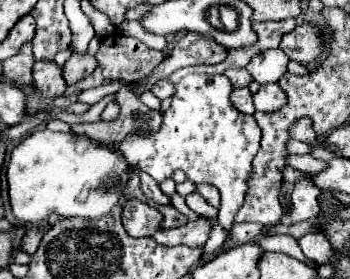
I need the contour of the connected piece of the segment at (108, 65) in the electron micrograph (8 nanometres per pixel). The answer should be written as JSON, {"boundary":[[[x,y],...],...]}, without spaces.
{"boundary":[[[106,35],[102,37],[104,43],[104,51],[100,55],[100,63],[96,67],[96,71],[92,75],[88,75],[86,79],[74,83],[74,85],[68,85],[66,91],[64,91],[64,97],[70,97],[78,91],[84,91],[84,89],[90,89],[90,87],[100,87],[104,79],[114,79],[114,81],[124,81],[126,85],[136,85],[136,83],[142,83],[144,79],[148,79],[154,69],[158,67],[158,63],[164,61],[164,55],[160,51],[154,51],[150,47],[146,47],[142,41],[135,37],[126,37],[125,35]]]}

